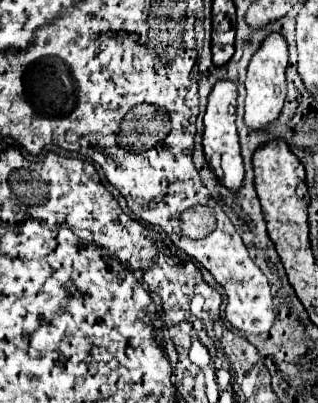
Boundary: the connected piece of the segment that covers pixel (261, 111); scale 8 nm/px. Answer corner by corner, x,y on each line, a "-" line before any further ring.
275,32
269,34
263,44
259,46
259,50
253,54
249,68
247,68
247,80
245,80
245,88
247,88
247,96
245,96
245,124
249,128
265,128
269,122
273,122
285,102
285,68
287,68
287,42
283,38
283,34

